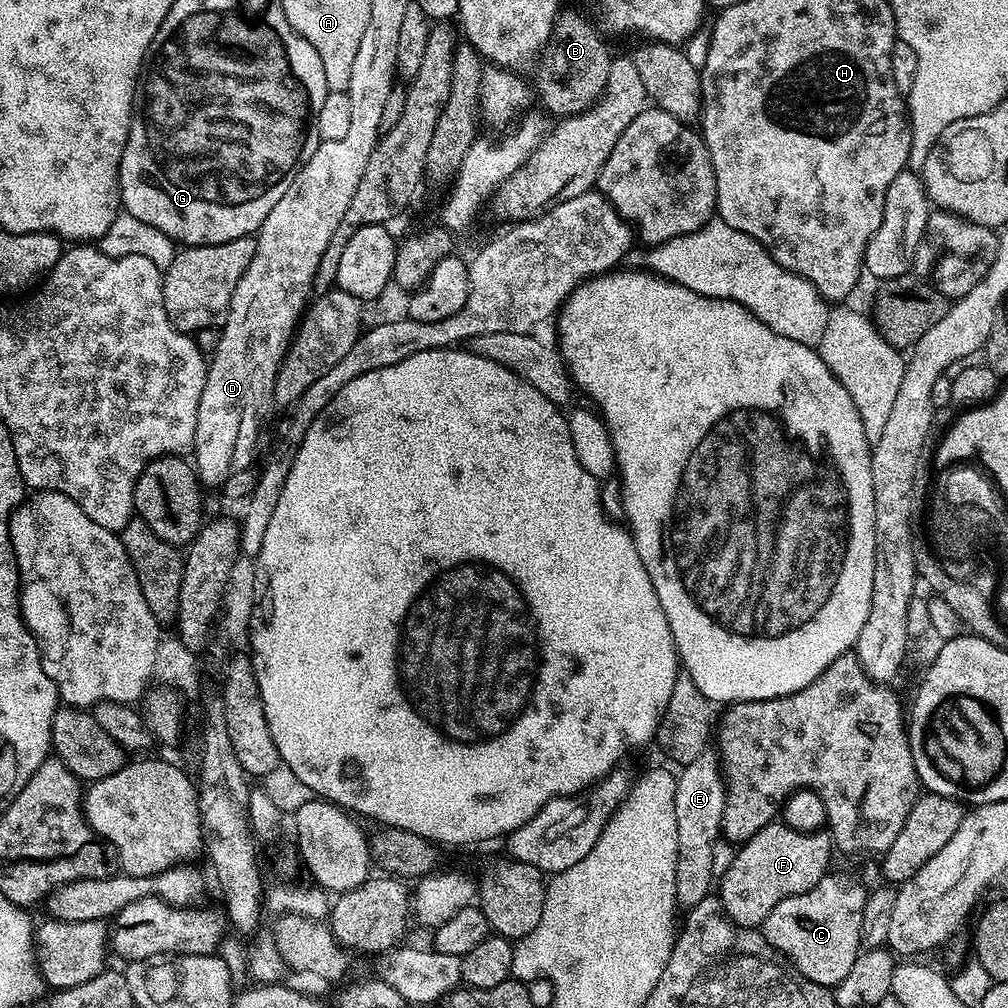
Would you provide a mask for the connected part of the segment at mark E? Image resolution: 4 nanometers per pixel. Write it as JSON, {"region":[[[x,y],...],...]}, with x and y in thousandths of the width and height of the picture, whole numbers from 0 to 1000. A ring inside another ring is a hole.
{"region":[[[701,742],[687,757],[678,759],[671,773],[669,812],[672,813],[673,820],[673,859],[670,860],[670,883],[671,896],[676,902],[688,901],[707,882],[707,842],[716,829],[715,813],[718,806],[719,779],[713,749]]]}

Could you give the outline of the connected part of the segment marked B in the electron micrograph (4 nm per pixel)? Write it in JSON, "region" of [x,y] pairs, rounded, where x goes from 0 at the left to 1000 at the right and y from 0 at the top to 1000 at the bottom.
{"region":[[[557,11],[552,17],[552,25],[544,44],[530,64],[530,91],[534,99],[540,102],[539,110],[549,111],[552,117],[580,111],[599,92],[605,77],[607,57],[608,53],[603,52],[590,26],[577,13]]]}

